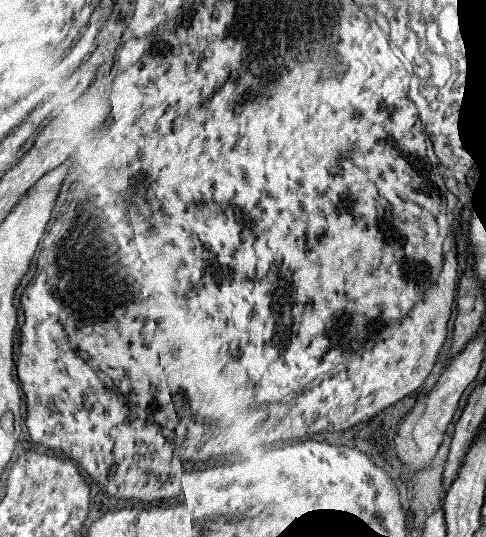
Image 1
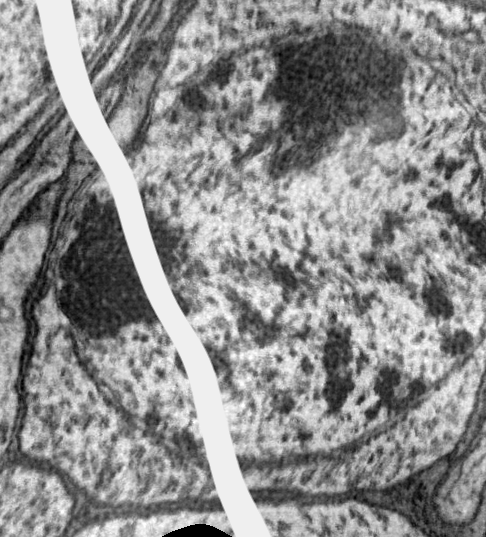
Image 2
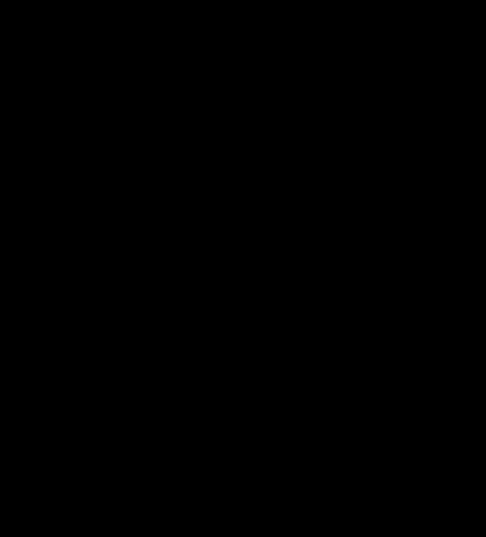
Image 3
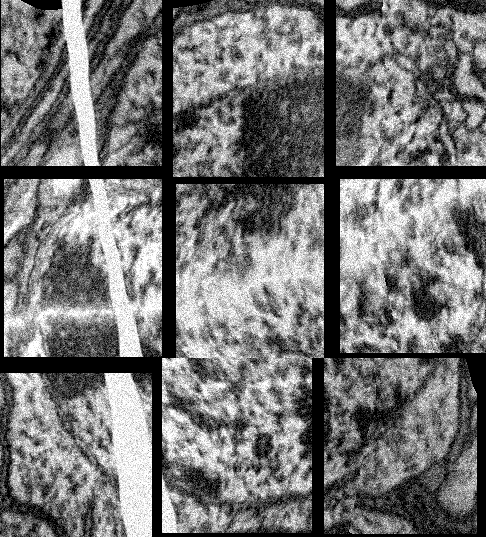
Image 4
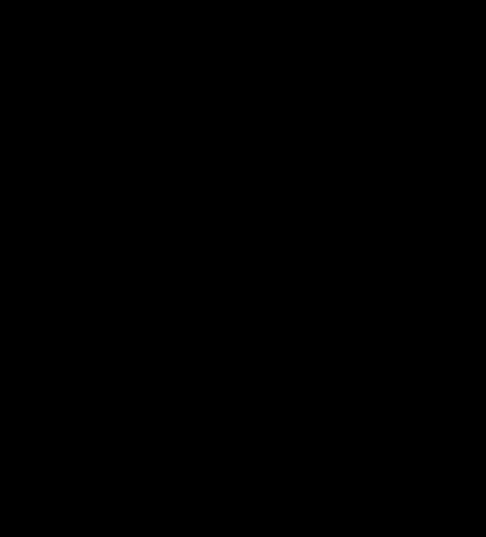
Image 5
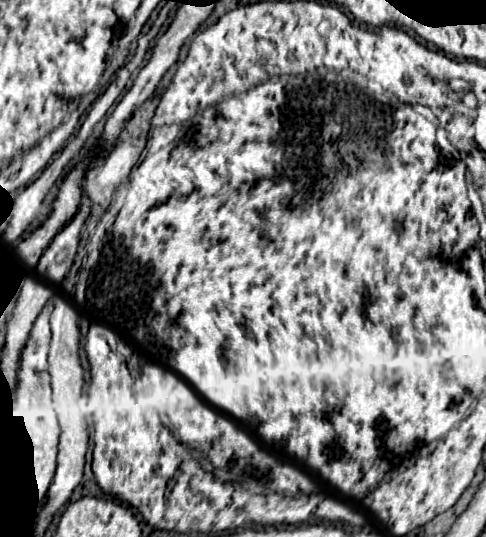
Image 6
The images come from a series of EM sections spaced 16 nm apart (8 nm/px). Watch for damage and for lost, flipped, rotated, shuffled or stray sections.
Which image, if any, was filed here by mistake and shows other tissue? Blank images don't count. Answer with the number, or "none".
none

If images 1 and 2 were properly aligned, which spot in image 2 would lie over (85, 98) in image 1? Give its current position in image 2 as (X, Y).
(119, 111)

